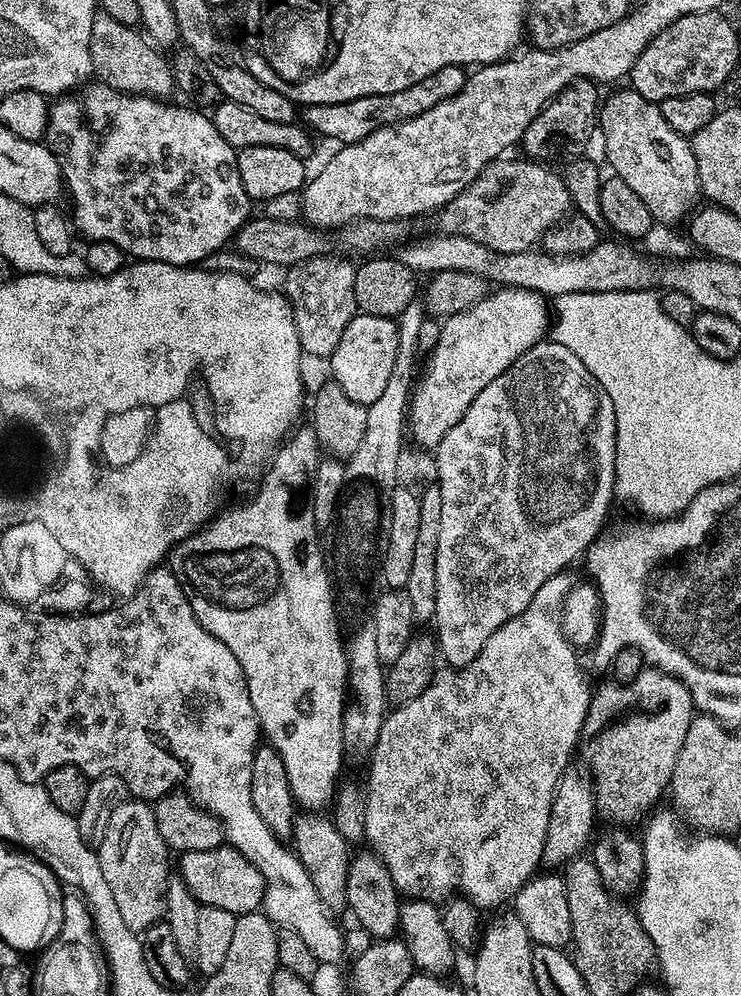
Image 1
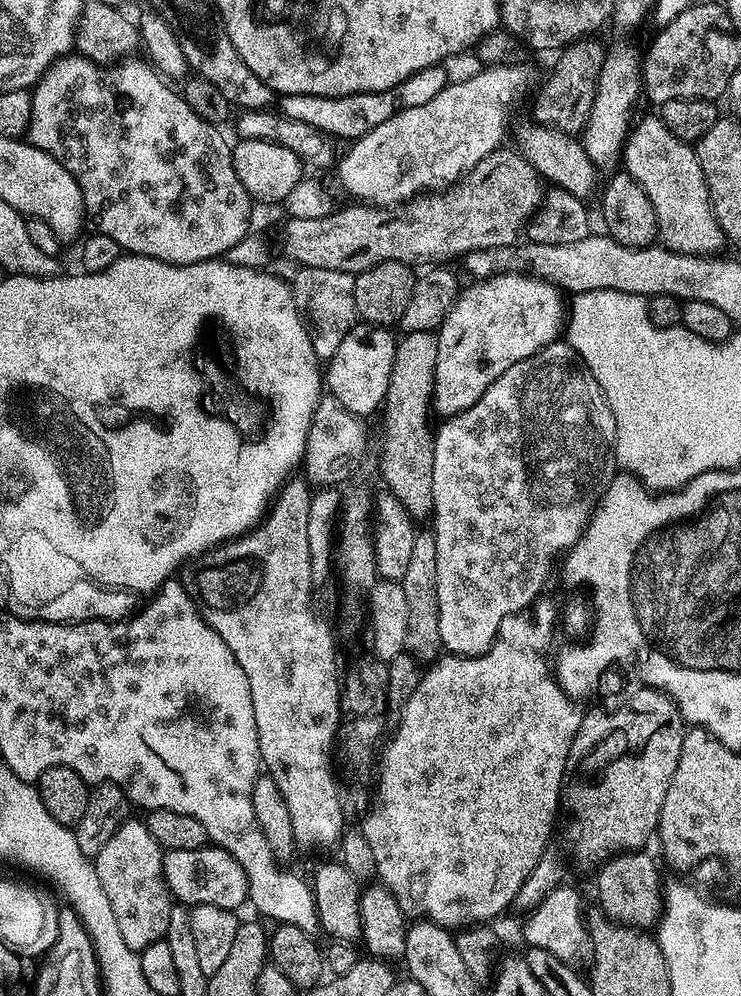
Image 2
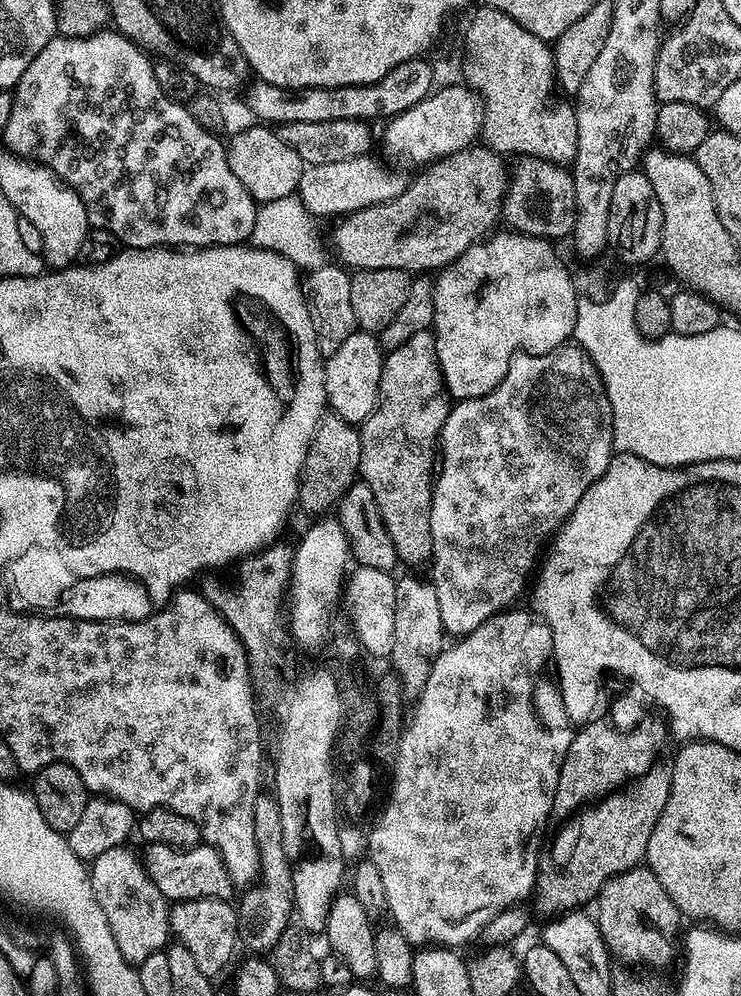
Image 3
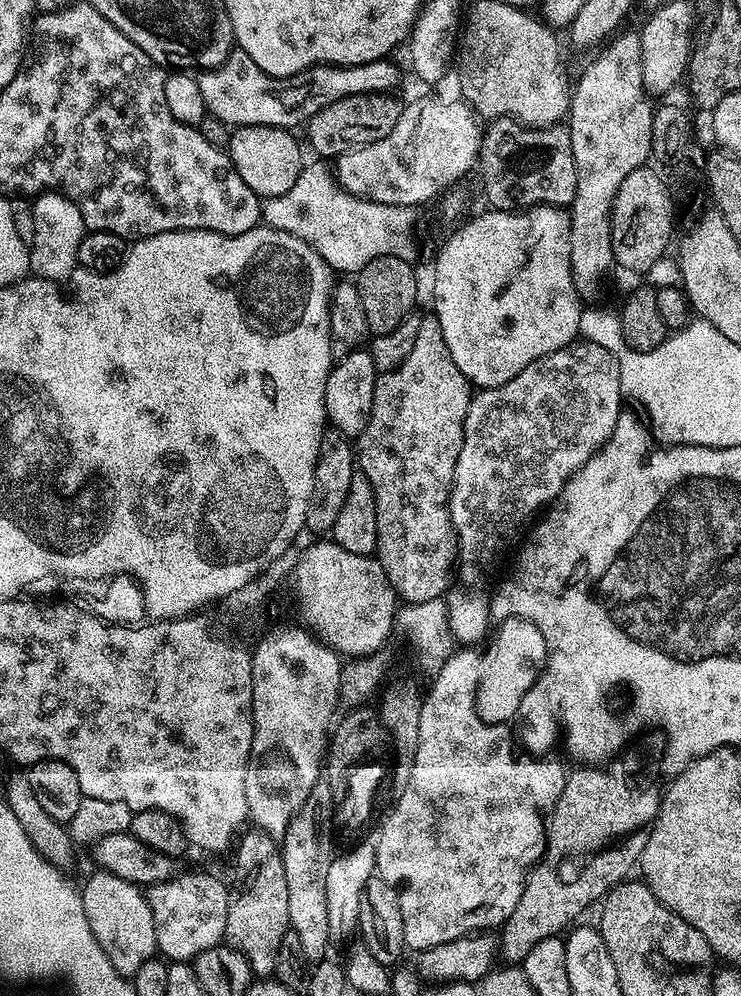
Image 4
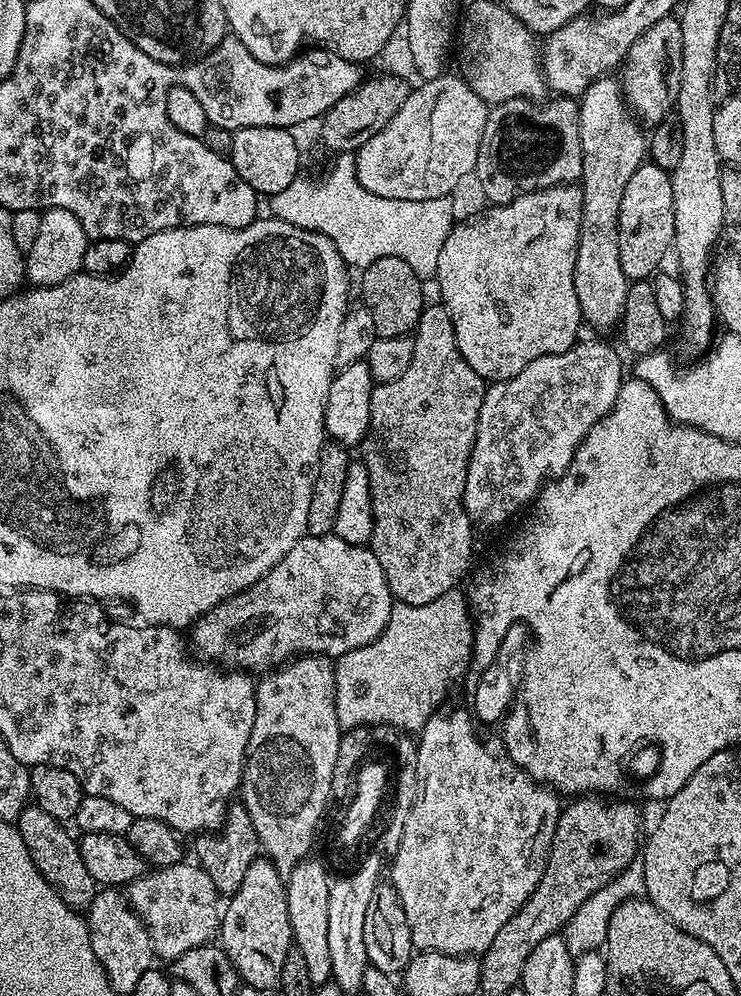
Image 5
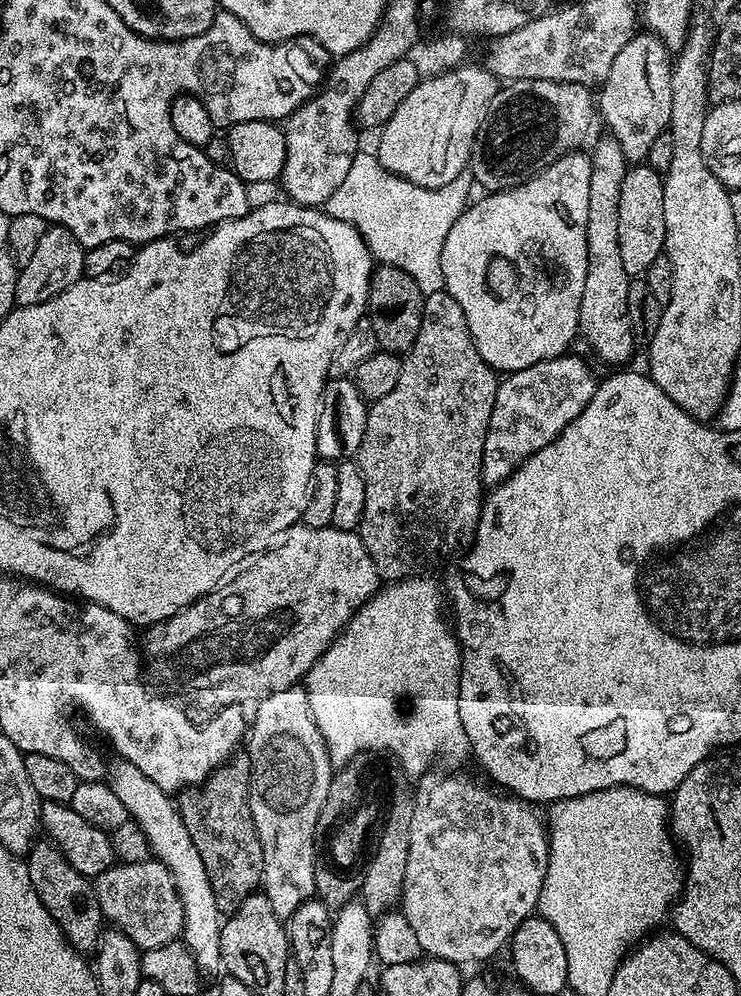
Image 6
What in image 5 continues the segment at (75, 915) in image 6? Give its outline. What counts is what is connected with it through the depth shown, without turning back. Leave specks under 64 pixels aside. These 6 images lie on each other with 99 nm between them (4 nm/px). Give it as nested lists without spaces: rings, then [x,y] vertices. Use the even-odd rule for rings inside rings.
[[[26,810],[18,814],[14,823],[18,834],[22,834],[22,842],[26,842],[26,850],[30,850],[30,858],[34,866],[38,866],[42,878],[52,884],[62,902],[66,902],[66,906],[70,906],[75,912],[83,913],[94,900],[98,885],[82,862],[77,837],[72,837],[61,821],[39,810]]]

